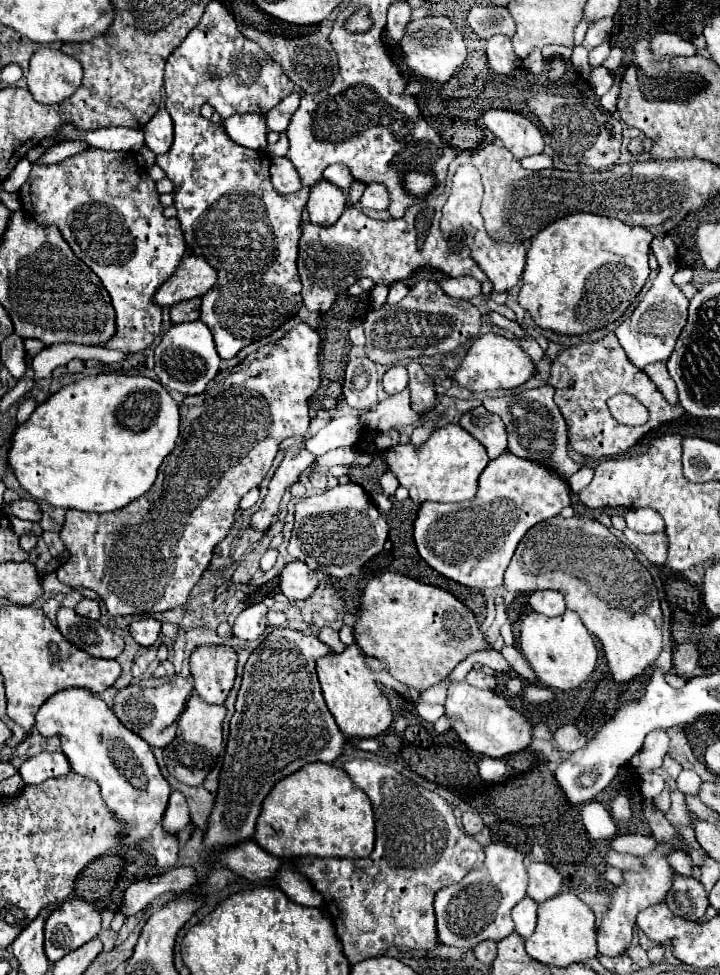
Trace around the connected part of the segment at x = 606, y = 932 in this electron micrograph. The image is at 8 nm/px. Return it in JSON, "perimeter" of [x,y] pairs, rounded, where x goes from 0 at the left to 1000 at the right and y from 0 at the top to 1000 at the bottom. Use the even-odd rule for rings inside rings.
{"perimeter":[[[914,865],[908,875],[889,879],[892,881],[889,893],[867,893],[864,895],[867,897],[864,906],[847,914],[847,930],[836,938],[836,949],[831,955],[831,975],[836,979],[853,982],[853,979],[867,977],[878,965],[878,953],[883,947],[883,938],[906,928],[922,926],[922,922],[933,910],[933,899],[936,899],[936,891],[925,883],[925,877],[933,873],[936,873],[936,869],[931,865]]]}

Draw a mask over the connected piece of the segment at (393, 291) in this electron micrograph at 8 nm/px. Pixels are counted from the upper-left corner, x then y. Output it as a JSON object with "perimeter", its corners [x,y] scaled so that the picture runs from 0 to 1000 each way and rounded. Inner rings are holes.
{"perimeter":[[[553,288],[553,290],[547,290],[544,294],[542,294],[542,303],[539,303],[539,313],[547,313],[547,311],[553,311],[561,303],[567,301],[567,294],[558,290],[558,288]]]}

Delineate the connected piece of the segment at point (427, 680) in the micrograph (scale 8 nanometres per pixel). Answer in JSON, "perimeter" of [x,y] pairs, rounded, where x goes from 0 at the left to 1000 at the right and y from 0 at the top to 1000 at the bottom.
{"perimeter":[[[542,586],[508,600],[492,651],[506,672],[536,680],[550,698],[583,711],[622,694],[653,670],[678,664],[656,627],[628,608]]]}

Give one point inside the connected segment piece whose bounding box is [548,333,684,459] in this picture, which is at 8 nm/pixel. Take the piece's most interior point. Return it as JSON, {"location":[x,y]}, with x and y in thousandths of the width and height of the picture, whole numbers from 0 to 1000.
{"location":[833,378]}

